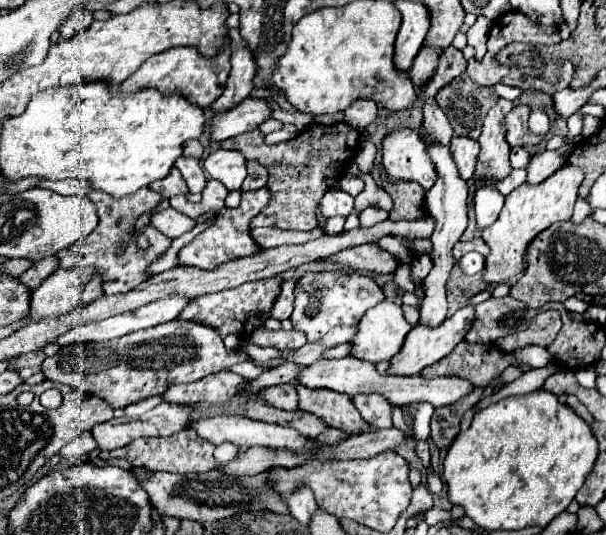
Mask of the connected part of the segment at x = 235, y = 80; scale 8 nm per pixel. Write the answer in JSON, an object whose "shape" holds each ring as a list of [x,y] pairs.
{"shape":[[[230,28],[228,36],[232,38],[232,72],[230,72],[230,78],[228,78],[224,94],[218,100],[214,100],[214,104],[210,104],[210,110],[214,114],[234,108],[254,88],[252,86],[252,78],[256,74],[254,58],[250,54],[250,50],[246,48],[246,42],[242,40],[238,28]]]}

